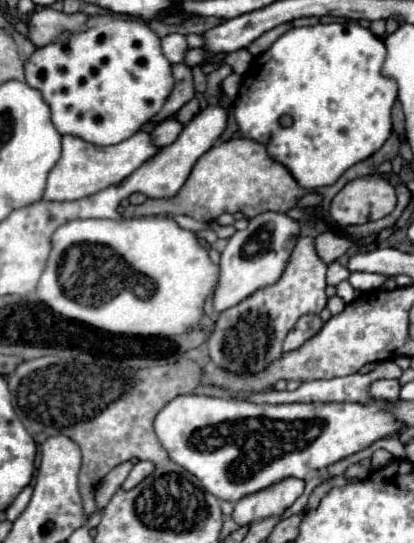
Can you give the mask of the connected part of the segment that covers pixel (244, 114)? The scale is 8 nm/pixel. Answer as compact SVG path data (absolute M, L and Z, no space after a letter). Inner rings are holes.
M358 21L288 29L268 51L254 57L250 69L244 73L240 93L232 105L242 137L266 145L272 159L286 165L302 187L316 189L332 185L348 167L374 155L392 135L390 111L398 97L398 85L392 77L382 75L384 59L384 41L370 29L364 29ZM282 115L294 119L292 127L278 125Z

